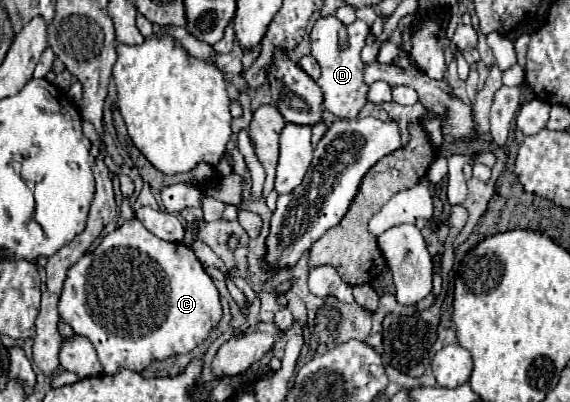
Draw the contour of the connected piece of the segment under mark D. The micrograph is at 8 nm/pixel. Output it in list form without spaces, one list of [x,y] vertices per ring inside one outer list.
[[[336,17],[318,19],[310,33],[310,49],[312,49],[312,57],[320,63],[320,69],[322,69],[322,75],[316,83],[324,93],[324,109],[336,115],[338,119],[356,119],[360,109],[368,103],[366,99],[368,85],[364,83],[364,63],[360,59],[360,51],[366,43],[370,27],[364,21],[354,21],[348,27],[348,47],[346,49],[340,47],[340,39],[338,39],[340,27],[342,23]]]

